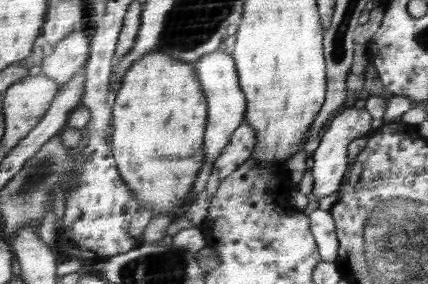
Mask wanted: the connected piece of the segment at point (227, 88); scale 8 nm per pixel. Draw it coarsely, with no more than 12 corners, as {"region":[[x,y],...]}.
{"region":[[225,50],[194,63],[207,102],[204,150],[215,162],[243,123],[245,97]]}

